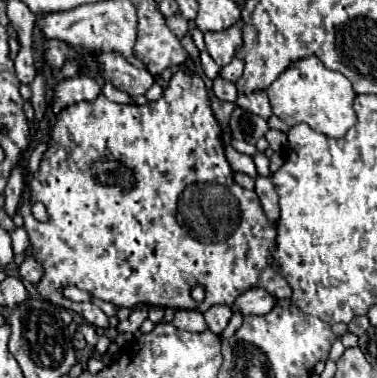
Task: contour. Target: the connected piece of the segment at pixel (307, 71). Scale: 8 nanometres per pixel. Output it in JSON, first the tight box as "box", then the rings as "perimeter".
{"box":[267,57,357,137],"perimeter":[[[317,57],[293,61],[293,65],[289,65],[289,69],[285,69],[285,73],[281,73],[281,77],[277,77],[273,85],[269,85],[267,95],[273,113],[279,119],[283,119],[289,127],[297,123],[307,123],[327,137],[343,137],[347,129],[353,127],[357,121],[351,105],[355,99],[351,81],[345,75],[327,69]]]}

